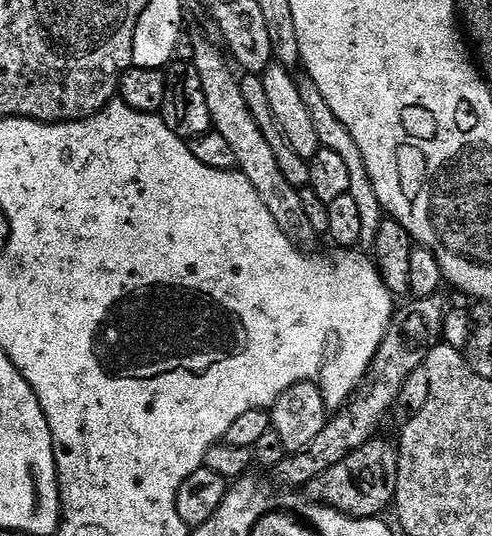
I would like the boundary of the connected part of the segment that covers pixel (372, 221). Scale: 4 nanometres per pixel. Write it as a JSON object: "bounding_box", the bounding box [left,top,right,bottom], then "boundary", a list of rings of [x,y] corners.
{"bounding_box":[296,71,384,247],"boundary":[[[304,71],[299,72],[296,75],[296,79],[300,99],[303,100],[304,107],[308,109],[312,123],[315,124],[315,132],[320,138],[322,148],[336,152],[336,155],[341,156],[343,162],[347,164],[347,170],[351,176],[348,193],[352,195],[360,214],[360,242],[363,246],[373,247],[376,243],[376,231],[380,231],[380,223],[384,219],[384,210],[380,199],[376,199],[376,187],[372,187],[372,179],[368,179],[368,171],[364,164],[364,157],[360,154],[360,147],[357,146],[356,141],[352,138],[351,132],[340,123],[340,119],[336,118],[335,112],[332,111],[327,100],[324,99],[324,95],[320,93],[315,81]]]}

